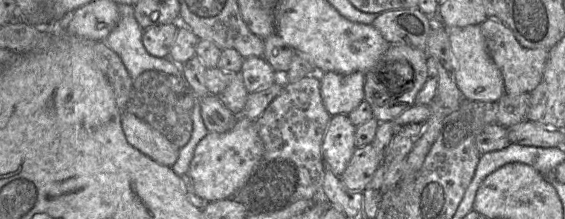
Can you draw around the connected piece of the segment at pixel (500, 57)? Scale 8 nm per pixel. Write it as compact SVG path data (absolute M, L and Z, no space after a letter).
M488 17L481 24L481 31L485 38L489 55L502 73L505 94L530 94L542 80L549 49L523 47L504 23L491 17Z

